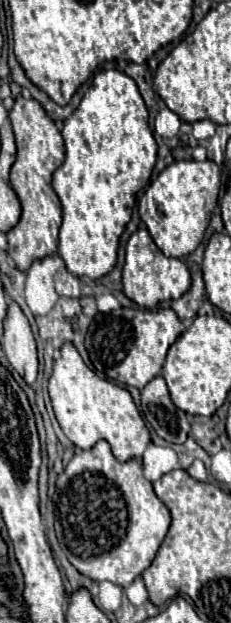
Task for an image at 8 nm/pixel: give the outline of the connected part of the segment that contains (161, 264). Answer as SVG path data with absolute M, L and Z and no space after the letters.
M140 227L132 237L128 239L126 245L126 263L122 269L122 285L124 285L124 295L134 301L136 305L144 309L154 309L162 301L178 299L190 289L190 271L188 267L176 259L176 257L166 257L156 243L152 241L150 233L146 227Z

